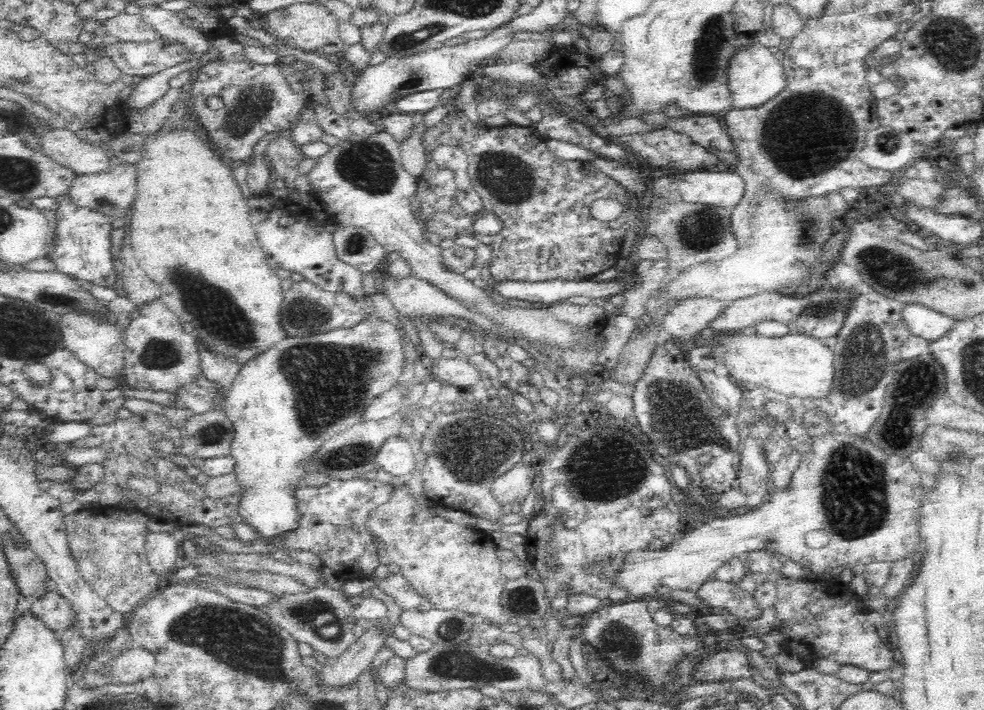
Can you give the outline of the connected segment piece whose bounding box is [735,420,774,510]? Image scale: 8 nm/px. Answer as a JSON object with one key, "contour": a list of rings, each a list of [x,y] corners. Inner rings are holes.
{"contour":[[[758,422],[750,426],[750,436],[741,447],[741,461],[735,487],[746,498],[745,510],[760,507],[771,491],[769,485],[770,465],[764,460],[761,448],[763,438],[774,432],[767,422]]]}

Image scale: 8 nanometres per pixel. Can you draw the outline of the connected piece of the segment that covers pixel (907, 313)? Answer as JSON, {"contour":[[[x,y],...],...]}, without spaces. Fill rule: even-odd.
{"contour":[[[920,304],[902,306],[900,316],[906,323],[910,335],[921,336],[927,341],[940,338],[946,331],[950,330],[955,321],[951,316],[946,316]]]}

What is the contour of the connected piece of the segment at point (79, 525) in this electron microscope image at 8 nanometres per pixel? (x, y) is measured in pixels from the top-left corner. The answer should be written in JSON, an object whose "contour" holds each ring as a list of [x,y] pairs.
{"contour":[[[88,506],[81,512],[64,518],[69,550],[81,576],[115,611],[130,614],[145,599],[149,599],[162,582],[151,570],[145,548],[148,534],[155,527],[153,521],[139,511],[126,508],[118,509],[112,506]]]}

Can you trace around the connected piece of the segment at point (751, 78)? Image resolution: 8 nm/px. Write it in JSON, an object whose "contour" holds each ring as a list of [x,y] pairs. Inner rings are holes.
{"contour":[[[752,40],[744,46],[736,48],[734,54],[728,60],[726,77],[728,87],[733,98],[732,107],[737,109],[760,106],[763,102],[776,97],[784,88],[786,88],[785,70],[781,62],[774,58],[770,50]]]}

